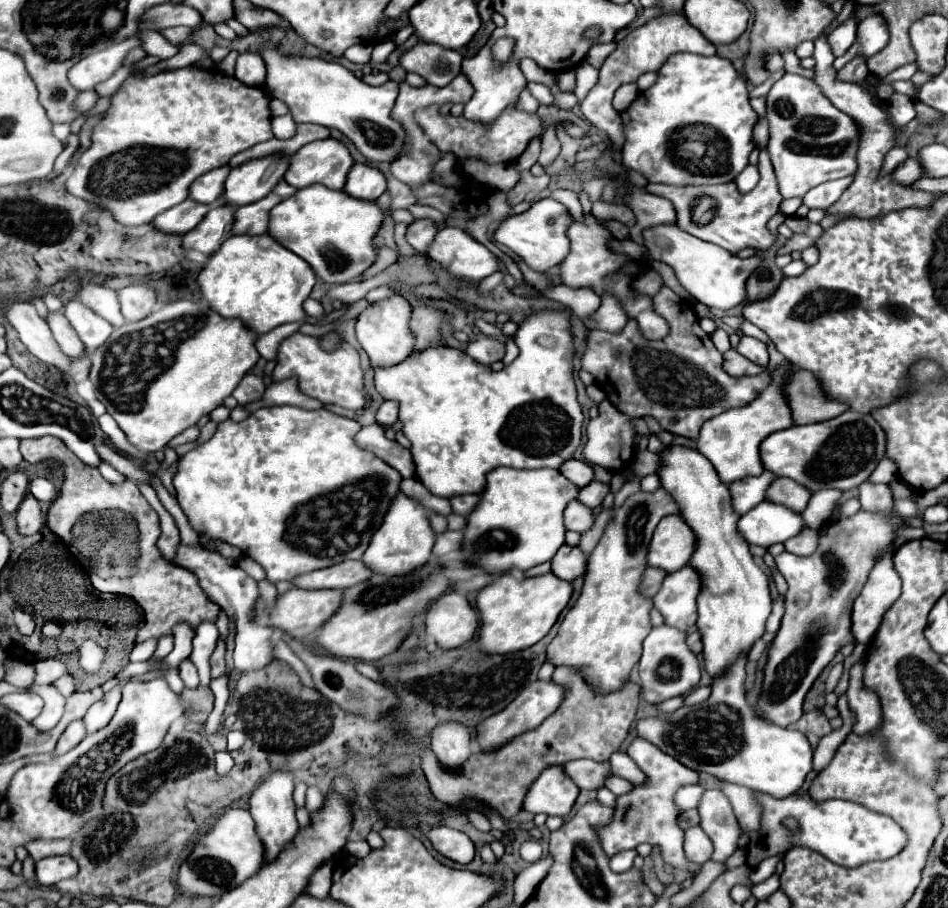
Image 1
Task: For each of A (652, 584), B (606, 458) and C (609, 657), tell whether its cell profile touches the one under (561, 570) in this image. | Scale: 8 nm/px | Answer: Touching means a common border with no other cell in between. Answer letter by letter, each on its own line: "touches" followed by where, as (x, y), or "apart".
A: apart
B: apart
C: touches (585, 565)

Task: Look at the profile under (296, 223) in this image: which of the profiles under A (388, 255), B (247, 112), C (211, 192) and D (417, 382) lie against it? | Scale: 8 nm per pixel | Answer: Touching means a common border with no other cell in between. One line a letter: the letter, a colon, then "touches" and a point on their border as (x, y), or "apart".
A: touches (372, 264)
B: apart
C: apart
D: apart

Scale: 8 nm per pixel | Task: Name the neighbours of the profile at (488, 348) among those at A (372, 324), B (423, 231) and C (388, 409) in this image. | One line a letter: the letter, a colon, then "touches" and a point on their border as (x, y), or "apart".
A: apart
B: apart
C: apart

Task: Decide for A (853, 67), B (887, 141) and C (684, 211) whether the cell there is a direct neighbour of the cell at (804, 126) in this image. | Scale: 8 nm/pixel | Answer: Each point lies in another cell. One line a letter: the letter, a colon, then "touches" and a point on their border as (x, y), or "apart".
A: apart
B: touches (846, 114)
C: touches (774, 172)

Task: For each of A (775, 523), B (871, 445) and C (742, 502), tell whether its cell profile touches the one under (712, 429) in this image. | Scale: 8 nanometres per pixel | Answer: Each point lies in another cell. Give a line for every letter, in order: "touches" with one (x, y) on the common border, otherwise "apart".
A: apart
B: touches (764, 438)
C: touches (746, 477)

